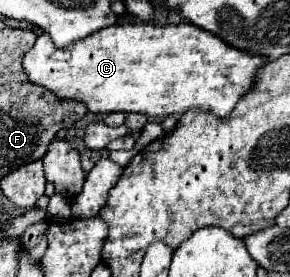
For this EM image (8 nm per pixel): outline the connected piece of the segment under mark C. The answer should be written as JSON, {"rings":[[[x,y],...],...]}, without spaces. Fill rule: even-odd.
{"rings":[[[188,21],[178,25],[114,25],[70,49],[54,47],[50,35],[42,31],[36,45],[24,55],[28,79],[44,85],[60,99],[78,99],[94,113],[134,111],[150,117],[198,109],[226,119],[240,97],[254,87],[252,81],[264,63],[264,57],[230,49]]]}

